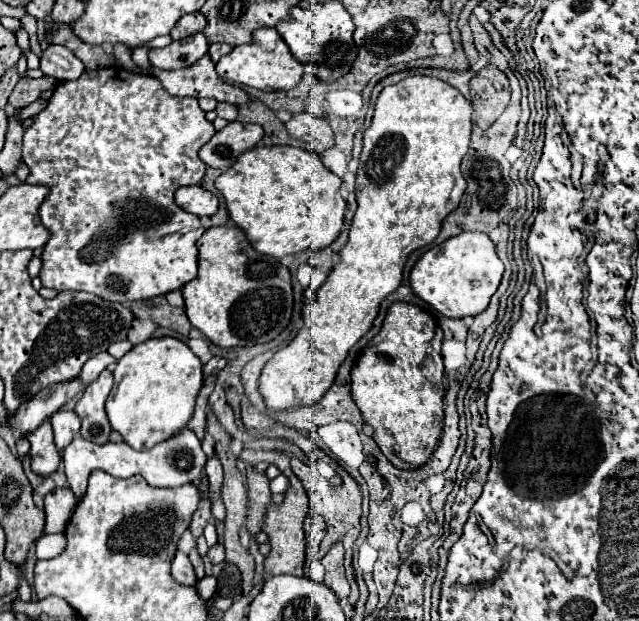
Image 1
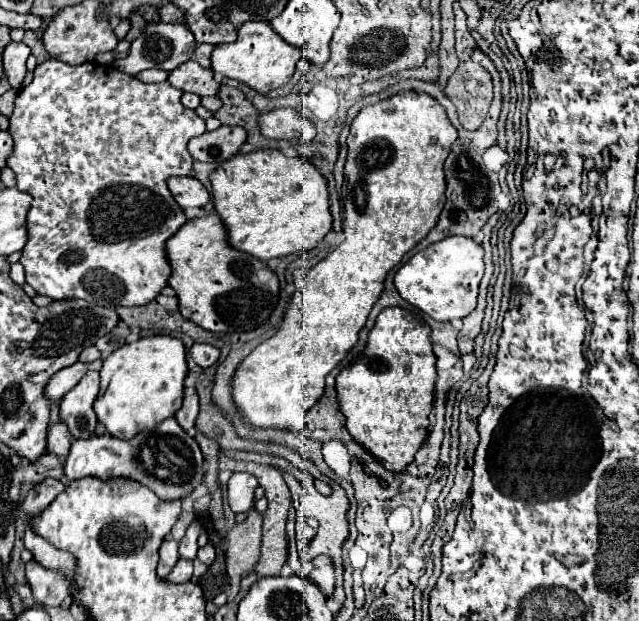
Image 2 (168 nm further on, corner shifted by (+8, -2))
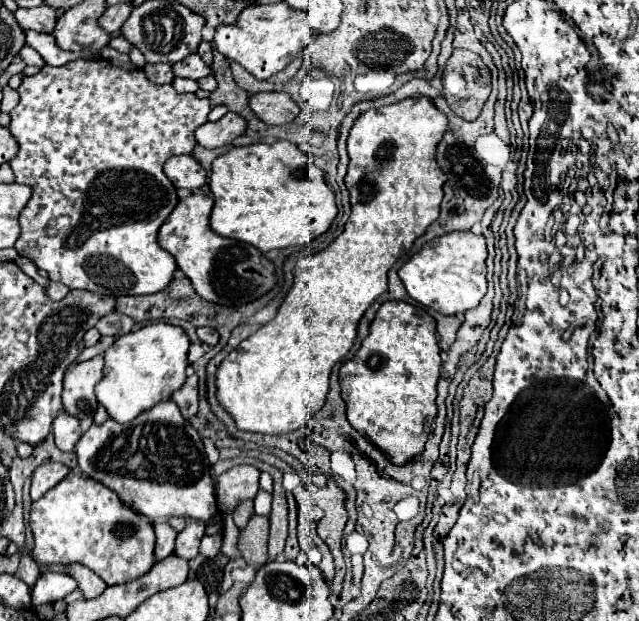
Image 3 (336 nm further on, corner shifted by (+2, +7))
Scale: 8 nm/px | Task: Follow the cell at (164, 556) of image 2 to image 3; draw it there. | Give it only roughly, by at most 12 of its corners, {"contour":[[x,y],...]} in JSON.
{"contour":[[154,523],[156,559],[172,555],[176,531]]}

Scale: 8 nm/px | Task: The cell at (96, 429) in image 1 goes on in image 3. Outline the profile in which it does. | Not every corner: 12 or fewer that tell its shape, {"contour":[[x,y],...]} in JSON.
{"contour":[[102,357],[74,363],[64,375],[64,411],[84,429],[98,407],[94,387]]}

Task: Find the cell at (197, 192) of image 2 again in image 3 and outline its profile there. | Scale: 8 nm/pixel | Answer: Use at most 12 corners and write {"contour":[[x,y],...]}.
{"contour":[[174,155],[164,165],[174,187],[200,189],[206,171],[192,155]]}

